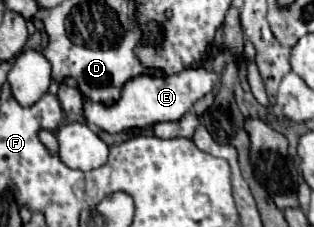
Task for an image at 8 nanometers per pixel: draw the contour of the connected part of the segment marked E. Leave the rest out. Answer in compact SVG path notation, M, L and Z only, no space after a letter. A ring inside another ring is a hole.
M190 67L190 69L184 69L182 73L168 75L168 77L140 75L124 85L120 101L112 107L104 107L84 99L84 117L88 123L108 133L120 133L126 129L144 129L144 127L154 127L156 123L180 121L186 113L192 111L196 101L212 93L218 85L220 85L220 73L204 69L204 67L194 67L194 69Z

